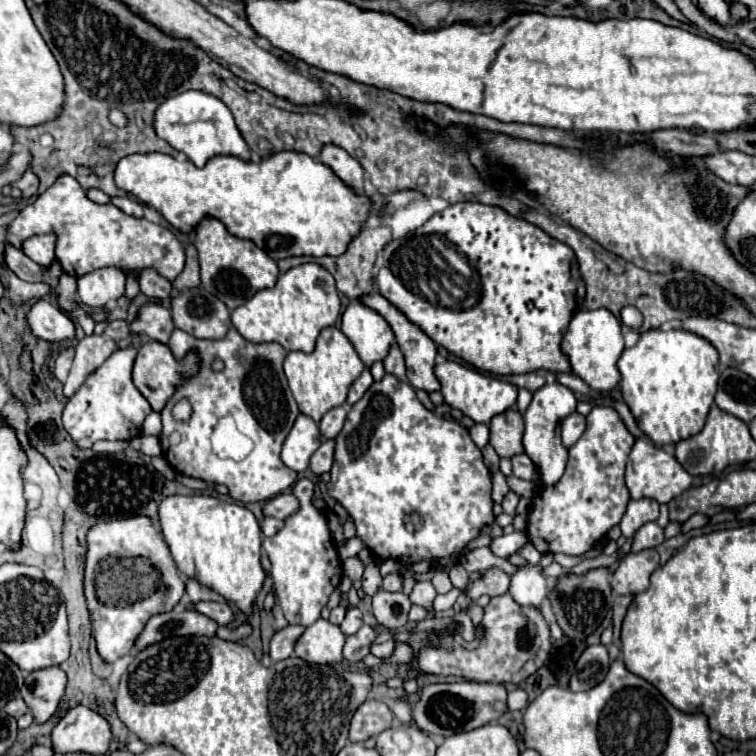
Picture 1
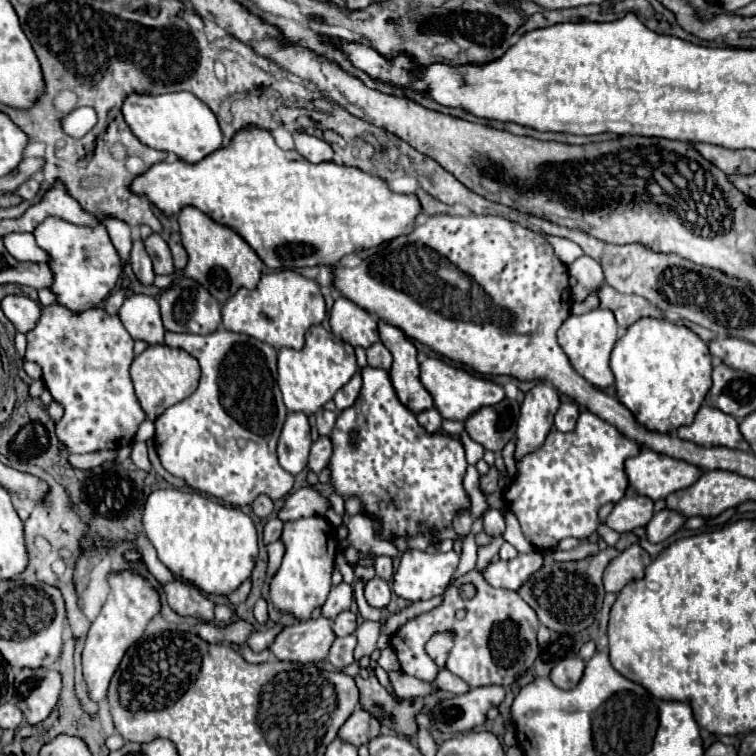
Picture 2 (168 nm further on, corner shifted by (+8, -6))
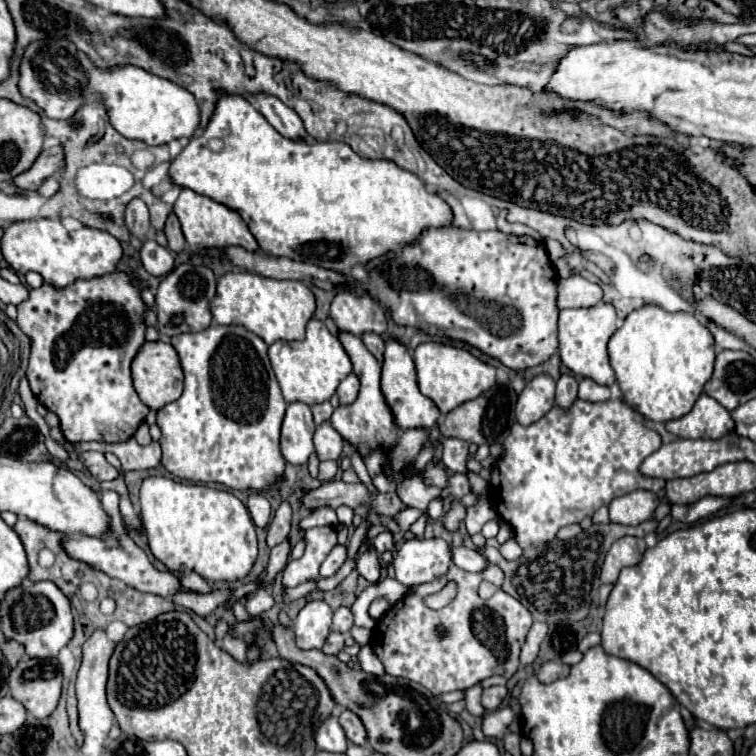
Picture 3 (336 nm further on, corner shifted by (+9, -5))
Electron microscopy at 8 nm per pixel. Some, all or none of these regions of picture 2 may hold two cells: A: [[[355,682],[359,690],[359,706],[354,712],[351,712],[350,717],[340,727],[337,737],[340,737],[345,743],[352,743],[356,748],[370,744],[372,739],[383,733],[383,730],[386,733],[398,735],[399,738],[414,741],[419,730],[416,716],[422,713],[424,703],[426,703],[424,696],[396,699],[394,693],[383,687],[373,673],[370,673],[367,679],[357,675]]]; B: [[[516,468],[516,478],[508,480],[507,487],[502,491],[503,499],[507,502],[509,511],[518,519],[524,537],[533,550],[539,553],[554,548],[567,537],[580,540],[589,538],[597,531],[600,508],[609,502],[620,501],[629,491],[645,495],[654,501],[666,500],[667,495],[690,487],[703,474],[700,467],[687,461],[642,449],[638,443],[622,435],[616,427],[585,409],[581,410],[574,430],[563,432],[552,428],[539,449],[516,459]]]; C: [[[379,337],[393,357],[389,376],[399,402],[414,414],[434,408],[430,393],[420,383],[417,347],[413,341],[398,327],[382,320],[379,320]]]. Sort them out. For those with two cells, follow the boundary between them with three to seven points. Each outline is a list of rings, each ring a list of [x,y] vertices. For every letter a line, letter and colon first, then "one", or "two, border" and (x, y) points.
A: two, border (359, 706), (367, 710), (380, 723), (383, 729)
B: two, border (642, 449), (624, 463), (630, 490)
C: one

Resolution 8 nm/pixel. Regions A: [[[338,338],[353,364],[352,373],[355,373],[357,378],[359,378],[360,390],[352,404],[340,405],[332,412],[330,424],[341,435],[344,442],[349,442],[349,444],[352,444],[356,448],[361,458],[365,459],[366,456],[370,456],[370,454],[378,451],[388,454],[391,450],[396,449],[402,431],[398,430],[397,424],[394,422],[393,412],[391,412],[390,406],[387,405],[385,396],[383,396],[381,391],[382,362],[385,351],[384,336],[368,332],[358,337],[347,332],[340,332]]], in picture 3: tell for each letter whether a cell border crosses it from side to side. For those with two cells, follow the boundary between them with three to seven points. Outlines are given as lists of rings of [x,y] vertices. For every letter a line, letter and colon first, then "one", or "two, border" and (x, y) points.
A: two, border (360, 337), (366, 349), (381, 363)

